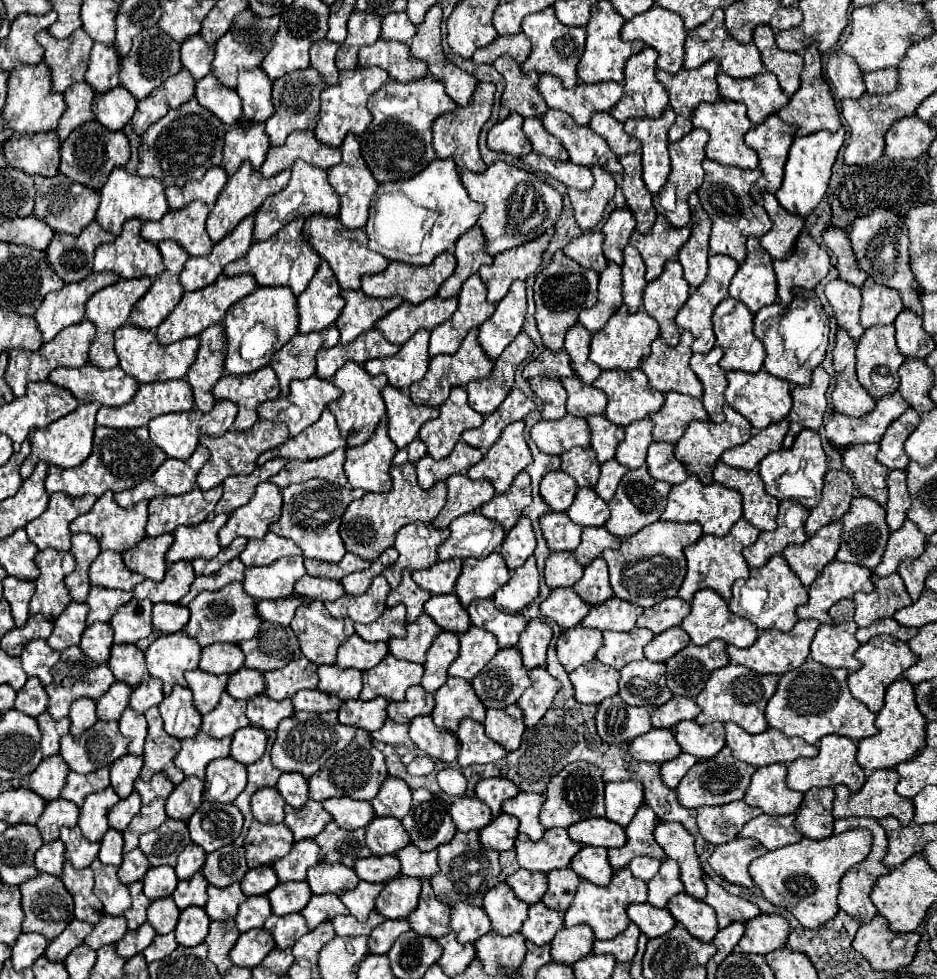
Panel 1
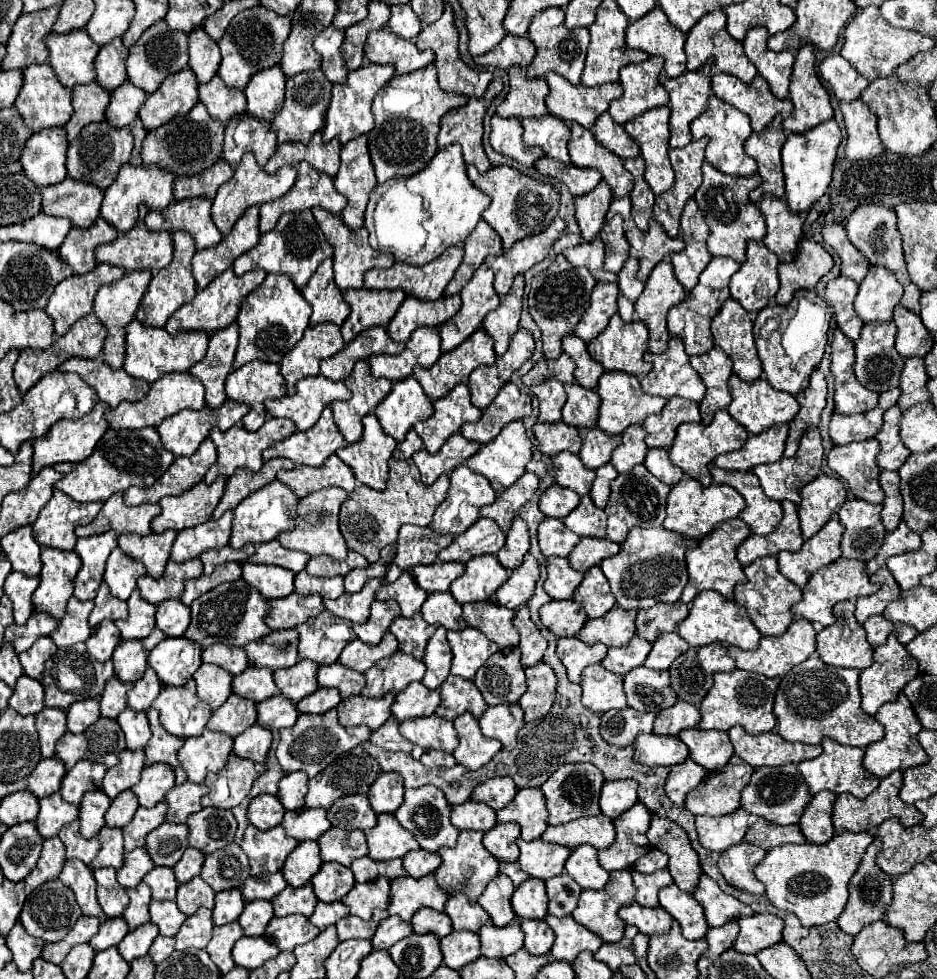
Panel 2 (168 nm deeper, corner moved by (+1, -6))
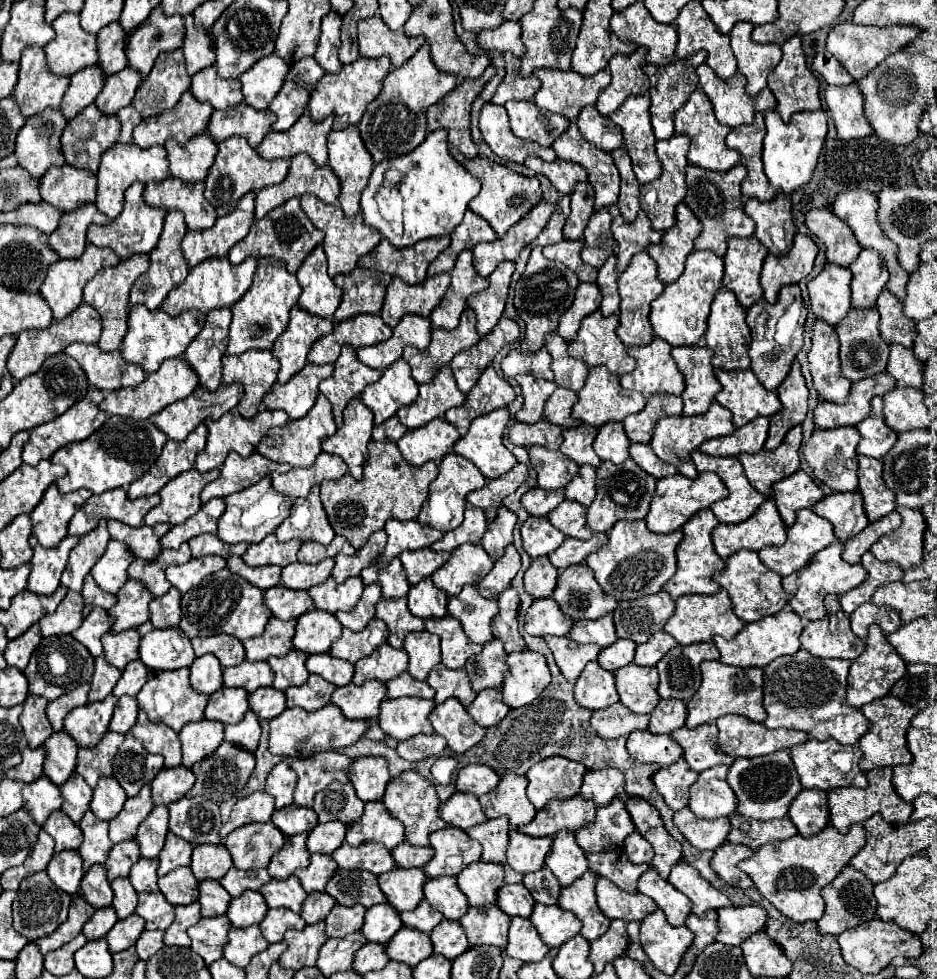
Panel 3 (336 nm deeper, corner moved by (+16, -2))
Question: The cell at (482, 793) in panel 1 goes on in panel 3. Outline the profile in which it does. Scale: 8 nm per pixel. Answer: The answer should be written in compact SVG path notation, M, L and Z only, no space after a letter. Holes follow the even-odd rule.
M472 763L458 771L454 785L457 792L470 792L480 797L480 795L492 791L498 785L498 781L500 781L500 777L496 775L496 771L492 767Z

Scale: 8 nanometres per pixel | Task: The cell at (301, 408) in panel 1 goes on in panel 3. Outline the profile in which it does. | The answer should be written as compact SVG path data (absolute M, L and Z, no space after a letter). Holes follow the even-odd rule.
M306 363L288 383L274 383L272 391L264 397L268 409L282 409L290 419L304 417L318 397L318 383L332 375L332 365Z

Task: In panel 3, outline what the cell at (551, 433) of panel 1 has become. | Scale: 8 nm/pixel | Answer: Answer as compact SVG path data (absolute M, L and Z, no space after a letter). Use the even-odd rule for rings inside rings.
M540 419L538 423L514 423L508 431L508 437L514 445L530 447L530 445L542 445L546 449L556 451L562 445L562 427L548 423L546 419Z

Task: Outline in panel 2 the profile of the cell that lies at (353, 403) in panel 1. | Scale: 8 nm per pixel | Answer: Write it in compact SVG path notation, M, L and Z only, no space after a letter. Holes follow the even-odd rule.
M361 361L353 367L353 371L343 379L345 387L351 391L349 401L335 401L331 403L331 411L335 417L335 425L345 437L347 443L357 443L363 437L363 423L361 419L375 411L379 401L391 389L391 381L375 379L371 375L371 367L367 361Z

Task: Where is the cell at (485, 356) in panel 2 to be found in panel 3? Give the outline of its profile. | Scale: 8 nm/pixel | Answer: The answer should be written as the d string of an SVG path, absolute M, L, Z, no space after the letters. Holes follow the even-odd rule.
M470 307L460 315L460 325L452 331L448 329L434 329L432 341L424 351L418 351L416 347L404 347L404 359L412 367L412 377L416 383L428 383L436 371L452 361L456 353L462 349L468 349L480 341L480 335L476 331L476 317Z

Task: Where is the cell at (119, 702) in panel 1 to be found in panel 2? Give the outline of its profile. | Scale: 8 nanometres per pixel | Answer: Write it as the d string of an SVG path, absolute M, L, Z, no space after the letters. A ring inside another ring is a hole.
M111 677L105 685L105 691L101 695L101 717L117 719L119 713L127 707L127 691L131 689L131 683L119 683L115 677Z

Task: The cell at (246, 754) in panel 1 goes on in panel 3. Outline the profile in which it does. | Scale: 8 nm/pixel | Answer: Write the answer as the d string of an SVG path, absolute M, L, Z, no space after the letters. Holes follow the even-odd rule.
M246 711L242 721L234 725L226 725L226 741L244 747L250 753L256 751L258 739L260 739L260 721L252 711Z

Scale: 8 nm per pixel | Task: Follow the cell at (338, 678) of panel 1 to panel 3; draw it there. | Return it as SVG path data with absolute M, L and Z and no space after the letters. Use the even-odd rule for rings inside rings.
M330 653L310 655L306 661L306 669L310 673L324 677L326 681L330 681L334 685L346 685L354 677L354 665L344 659L336 659Z

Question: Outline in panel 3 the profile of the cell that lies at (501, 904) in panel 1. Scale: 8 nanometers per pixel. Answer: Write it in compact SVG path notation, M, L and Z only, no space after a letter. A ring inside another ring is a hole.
M476 861L458 875L458 887L468 897L470 907L494 903L500 885L504 885L504 867L500 863Z

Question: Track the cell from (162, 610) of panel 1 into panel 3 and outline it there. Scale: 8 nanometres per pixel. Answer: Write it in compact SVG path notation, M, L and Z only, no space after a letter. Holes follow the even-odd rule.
M170 587L170 591L162 597L152 599L150 603L150 621L154 627L178 627L180 623L180 591L176 587Z

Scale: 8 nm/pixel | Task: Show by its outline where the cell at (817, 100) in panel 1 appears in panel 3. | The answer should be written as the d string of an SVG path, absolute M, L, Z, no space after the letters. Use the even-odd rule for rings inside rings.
M790 37L784 45L782 45L782 61L768 73L768 87L776 97L776 111L782 115L784 121L790 119L790 115L798 113L798 111L814 111L820 109L820 83L818 79L812 75L812 71L806 67L806 57L802 51L802 43L800 37Z

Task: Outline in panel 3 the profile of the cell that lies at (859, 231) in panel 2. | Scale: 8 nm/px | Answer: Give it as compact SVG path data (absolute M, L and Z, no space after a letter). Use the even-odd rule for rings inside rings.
M846 189L846 191L842 191L842 193L836 197L836 201L832 203L832 211L834 211L844 223L848 223L848 225L852 227L852 231L854 231L854 235L856 235L856 239L858 239L858 243L860 243L862 247L870 247L870 249L880 251L880 255L882 255L882 259L884 259L884 263L886 263L886 267L888 267L888 271L890 271L890 281L886 283L886 289L892 291L900 301L904 301L906 283L908 283L908 271L900 267L900 263L898 263L898 259L896 259L898 247L884 235L884 231L880 229L880 225L878 225L878 221L876 221L876 211L878 211L878 199L876 199L876 195L870 193L870 191L864 191L864 189Z

